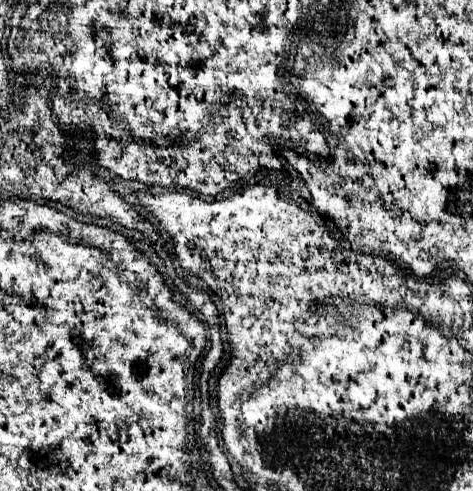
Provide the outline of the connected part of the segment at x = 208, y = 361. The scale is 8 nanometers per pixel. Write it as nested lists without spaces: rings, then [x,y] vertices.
[[[211,330],[209,332],[209,342],[211,342],[211,348],[209,348],[209,352],[203,358],[203,370],[201,370],[201,376],[199,378],[211,378],[215,366],[225,356],[225,352],[223,352],[223,340],[221,340],[221,334],[217,330]]]

